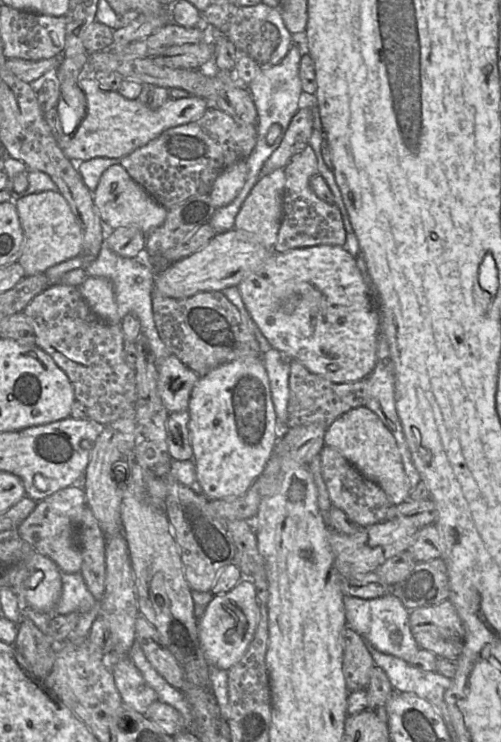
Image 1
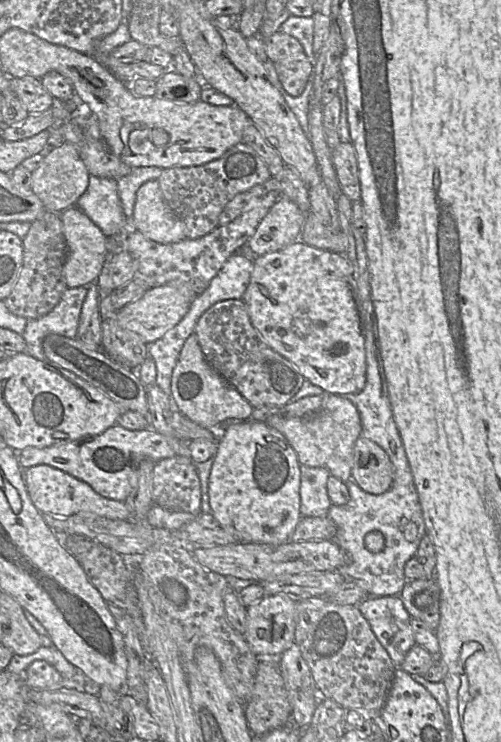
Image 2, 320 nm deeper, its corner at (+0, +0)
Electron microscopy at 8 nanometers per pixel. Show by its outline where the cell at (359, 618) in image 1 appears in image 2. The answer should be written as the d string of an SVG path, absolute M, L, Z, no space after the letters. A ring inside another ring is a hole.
M400 596L367 597L358 609L398 668L415 646L411 616Z

